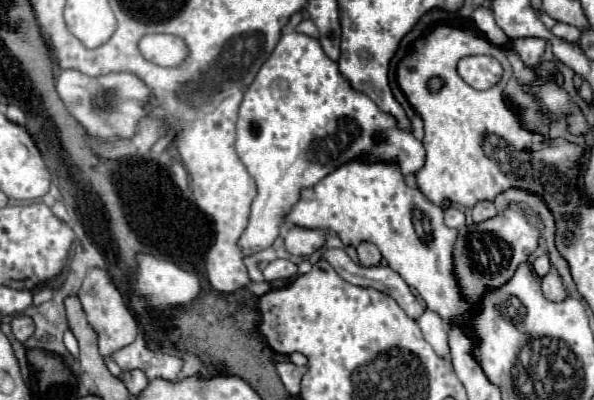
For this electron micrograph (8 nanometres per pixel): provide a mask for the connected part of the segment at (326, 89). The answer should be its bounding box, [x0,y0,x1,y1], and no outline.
[236,32,426,256]

